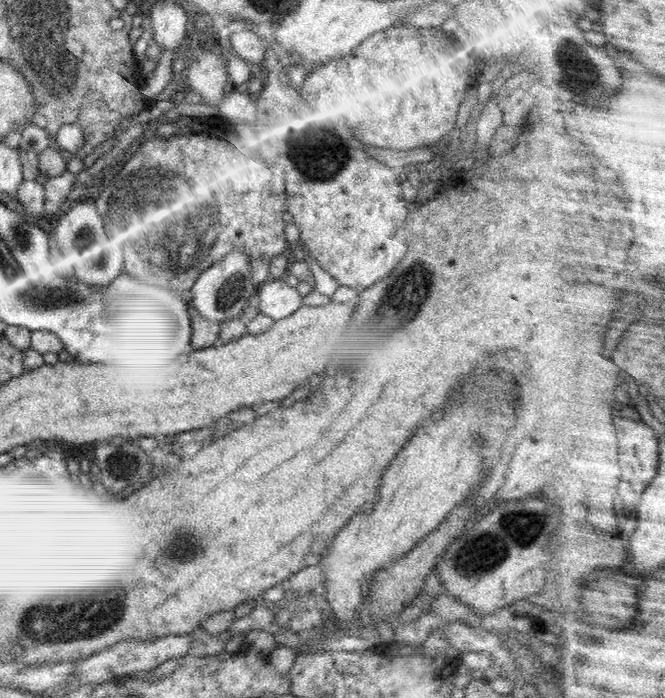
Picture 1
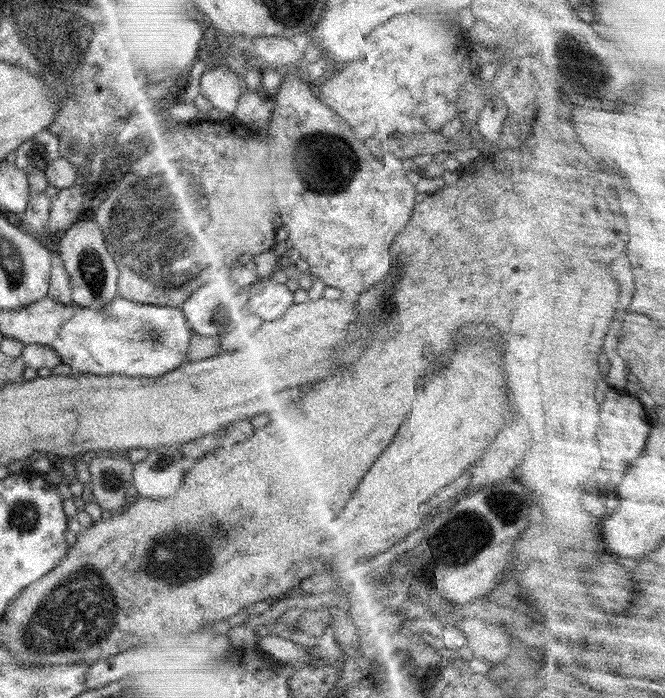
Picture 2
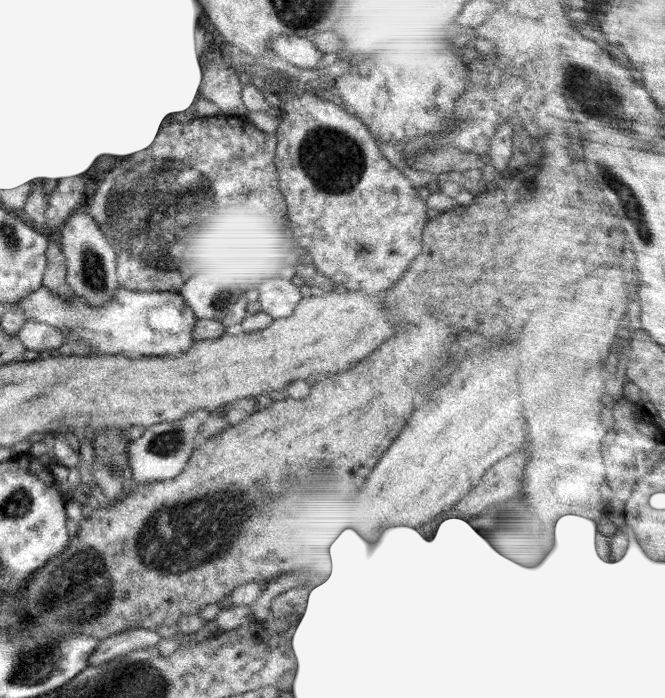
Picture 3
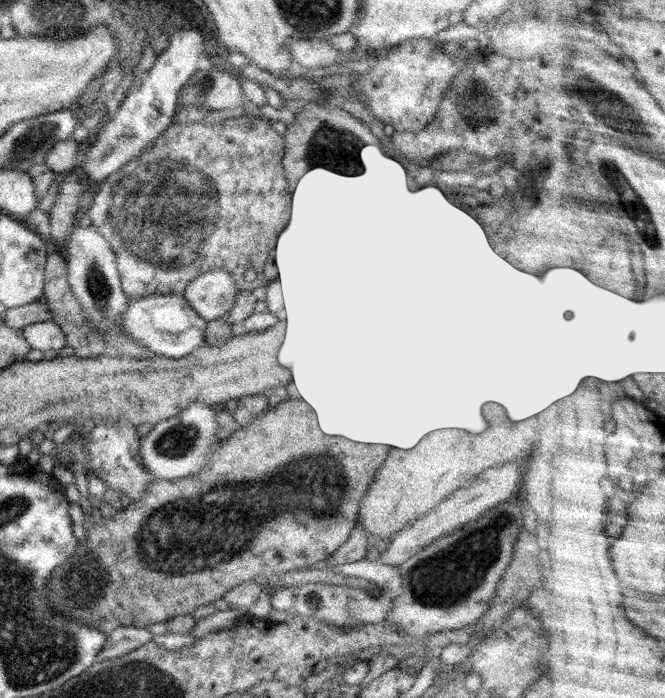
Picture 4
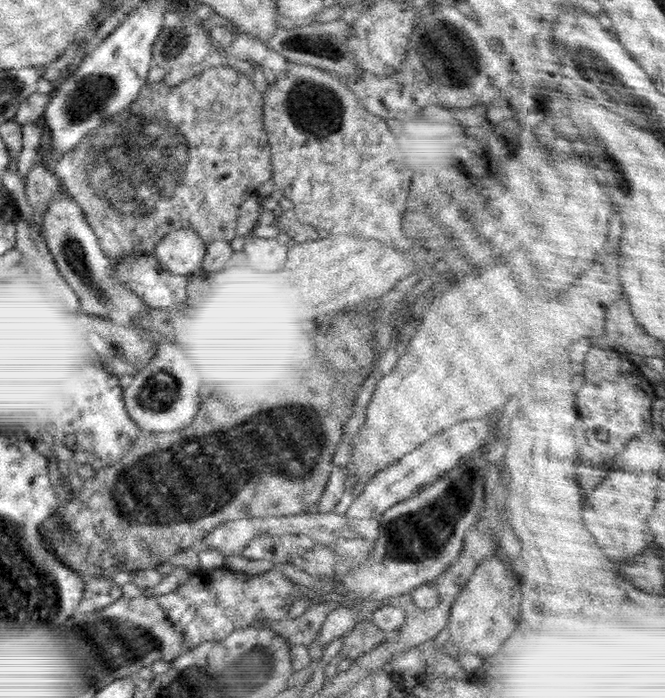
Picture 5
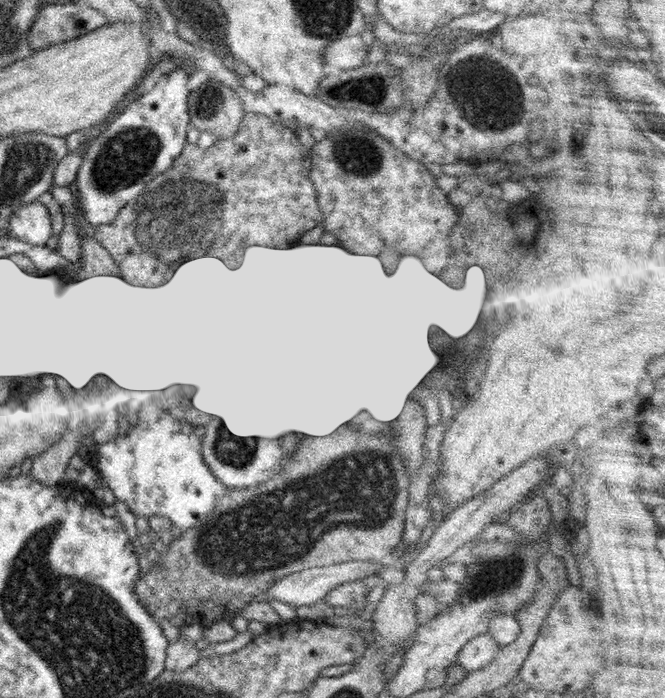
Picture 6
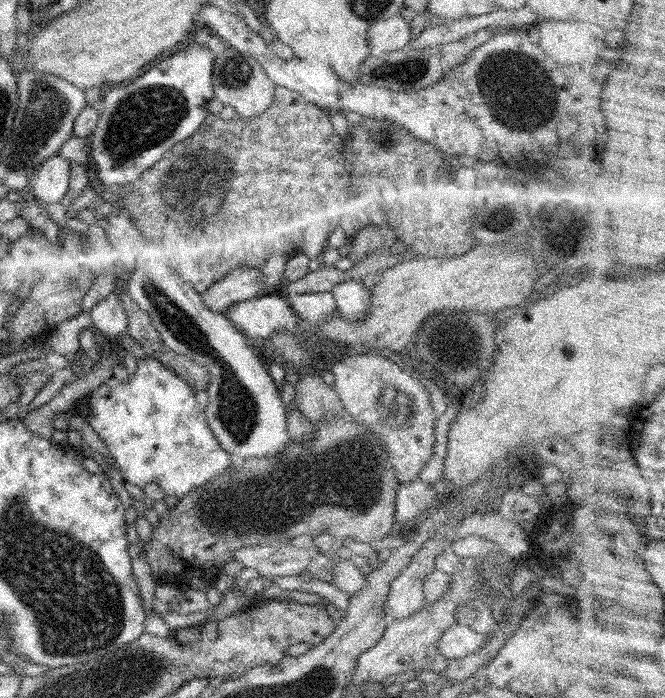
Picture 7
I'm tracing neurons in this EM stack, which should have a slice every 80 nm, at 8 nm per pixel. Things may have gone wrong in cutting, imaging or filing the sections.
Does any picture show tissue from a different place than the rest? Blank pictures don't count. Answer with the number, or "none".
none

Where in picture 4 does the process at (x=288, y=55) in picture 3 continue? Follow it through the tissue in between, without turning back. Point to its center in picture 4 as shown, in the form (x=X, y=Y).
(x=315, y=54)

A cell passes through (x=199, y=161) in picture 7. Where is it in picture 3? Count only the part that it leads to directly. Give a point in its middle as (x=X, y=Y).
(x=192, y=196)

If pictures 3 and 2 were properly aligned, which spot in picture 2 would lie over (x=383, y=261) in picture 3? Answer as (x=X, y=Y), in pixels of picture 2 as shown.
(x=381, y=263)

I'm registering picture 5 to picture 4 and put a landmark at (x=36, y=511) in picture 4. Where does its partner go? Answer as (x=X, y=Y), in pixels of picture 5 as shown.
(x=9, y=465)

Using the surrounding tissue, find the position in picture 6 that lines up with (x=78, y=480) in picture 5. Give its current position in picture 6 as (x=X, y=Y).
(x=152, y=539)

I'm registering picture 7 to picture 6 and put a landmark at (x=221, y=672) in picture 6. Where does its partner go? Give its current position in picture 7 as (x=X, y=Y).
(x=194, y=638)

